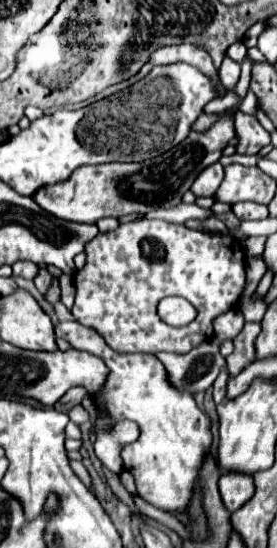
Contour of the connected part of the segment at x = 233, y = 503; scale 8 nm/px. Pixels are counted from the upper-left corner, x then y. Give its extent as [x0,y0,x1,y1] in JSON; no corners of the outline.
[219,475,255,513]

